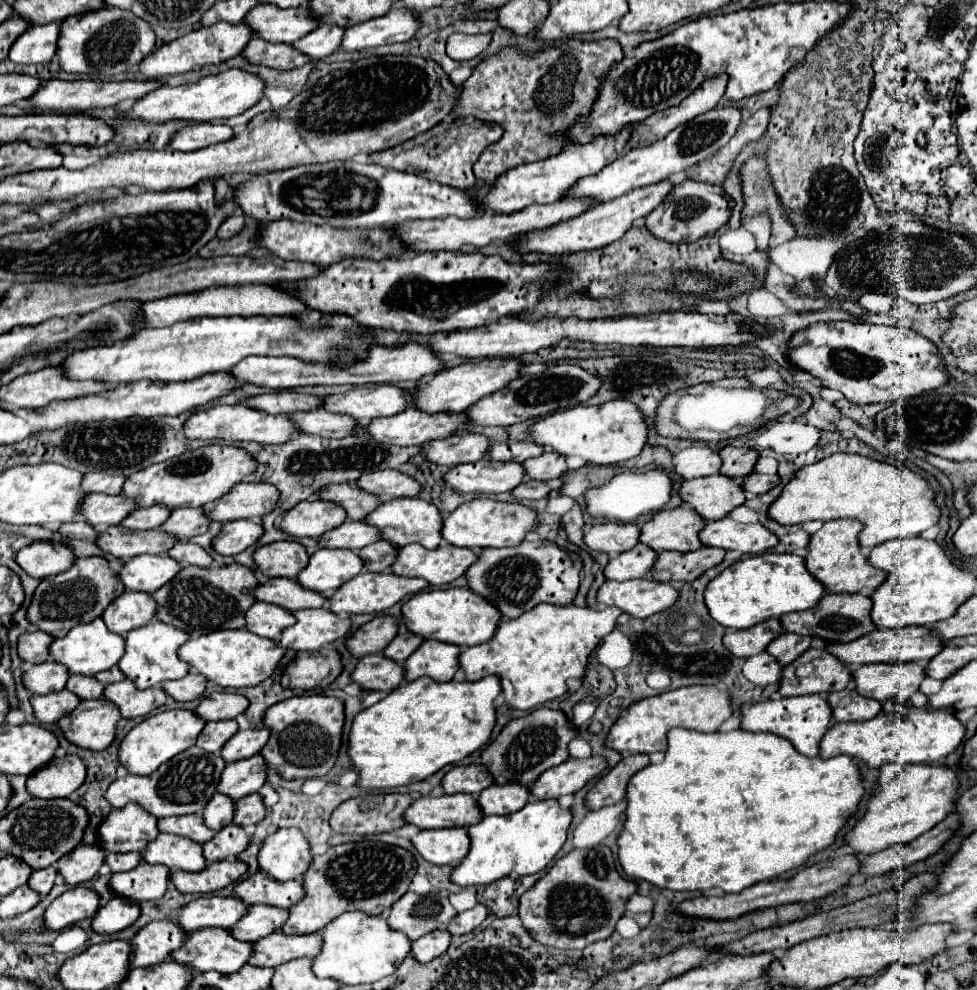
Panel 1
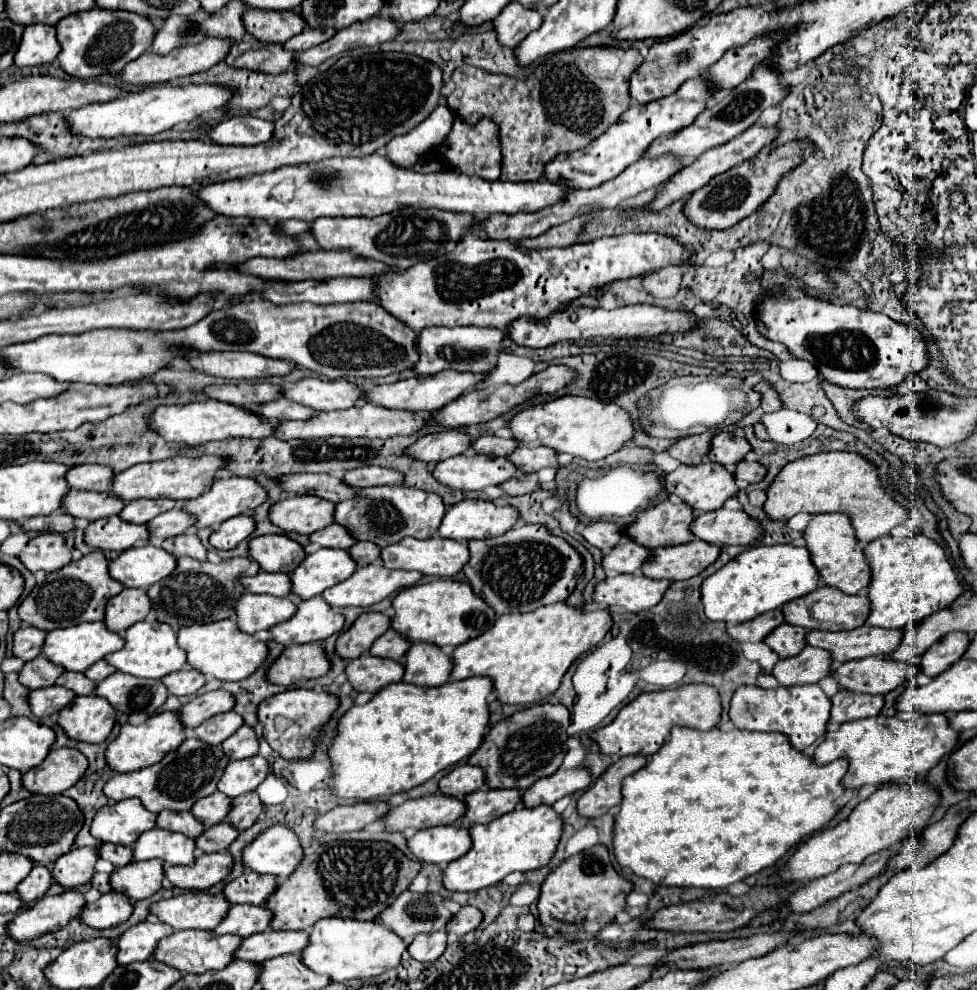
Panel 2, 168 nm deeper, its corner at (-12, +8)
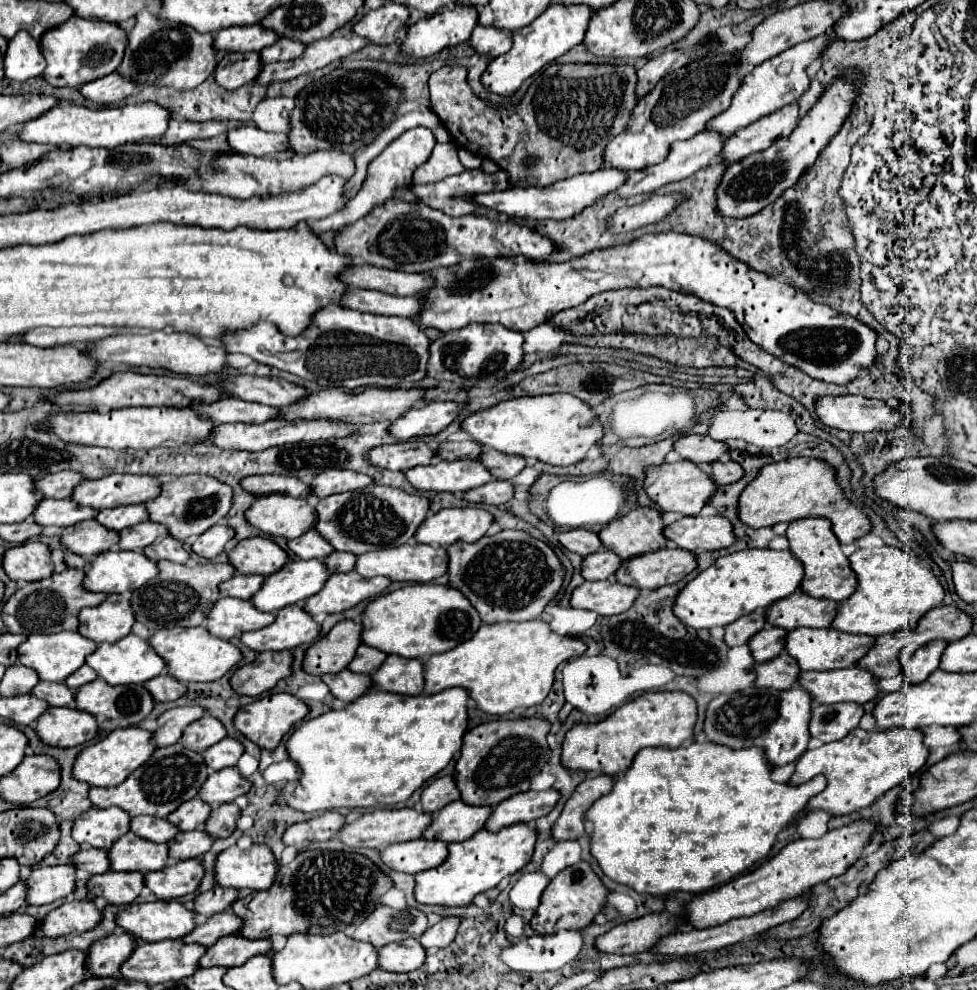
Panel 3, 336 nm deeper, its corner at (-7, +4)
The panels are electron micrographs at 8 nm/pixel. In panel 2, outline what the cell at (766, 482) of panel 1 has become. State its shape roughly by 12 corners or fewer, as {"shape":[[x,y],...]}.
{"shape":[[741,461],[735,477],[747,483],[765,479],[767,469],[761,463]]}

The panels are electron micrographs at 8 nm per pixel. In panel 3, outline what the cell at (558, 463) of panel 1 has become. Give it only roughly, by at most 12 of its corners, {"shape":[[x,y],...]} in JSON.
{"shape":[[484,451],[478,461],[496,477],[512,481],[526,461]]}

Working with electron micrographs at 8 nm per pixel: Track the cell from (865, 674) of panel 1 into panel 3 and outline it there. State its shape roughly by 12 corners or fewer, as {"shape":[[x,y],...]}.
{"shape":[[860,665],[802,671],[798,685],[822,705],[878,695]]}

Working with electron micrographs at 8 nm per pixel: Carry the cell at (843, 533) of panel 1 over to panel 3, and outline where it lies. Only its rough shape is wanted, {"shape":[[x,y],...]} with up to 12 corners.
{"shape":[[828,519],[788,525],[800,589],[846,601],[856,575]]}

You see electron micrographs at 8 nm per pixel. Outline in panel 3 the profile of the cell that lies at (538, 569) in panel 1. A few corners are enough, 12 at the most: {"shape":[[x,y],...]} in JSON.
{"shape":[[524,531],[446,547],[484,623],[536,619],[562,585]]}

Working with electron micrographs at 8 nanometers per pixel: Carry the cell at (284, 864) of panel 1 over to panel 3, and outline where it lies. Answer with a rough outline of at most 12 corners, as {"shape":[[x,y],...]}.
{"shape":[[266,845],[216,857],[218,887],[266,891],[278,863]]}

